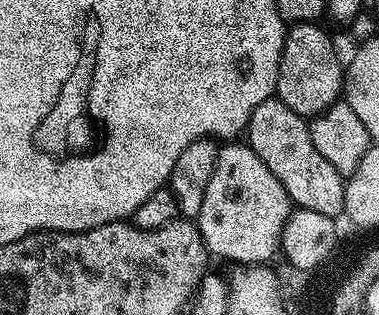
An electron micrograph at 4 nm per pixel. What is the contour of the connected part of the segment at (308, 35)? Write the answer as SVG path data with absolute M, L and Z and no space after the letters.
M319 23L294 24L285 31L284 45L282 46L282 58L280 59L280 69L278 70L278 82L276 83L275 95L290 110L294 110L299 116L313 118L326 112L332 104L339 101L344 87L344 68L342 60L336 57L336 48L332 45L332 40L320 29Z

